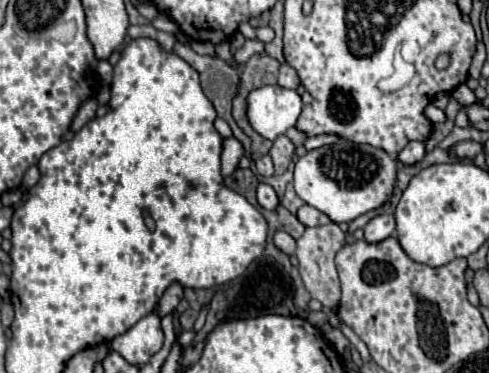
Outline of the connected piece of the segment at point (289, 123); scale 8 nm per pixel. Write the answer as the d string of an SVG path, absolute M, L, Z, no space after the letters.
M262 86L248 96L248 120L252 128L268 138L276 140L292 128L304 108L304 102L296 90L282 86Z

